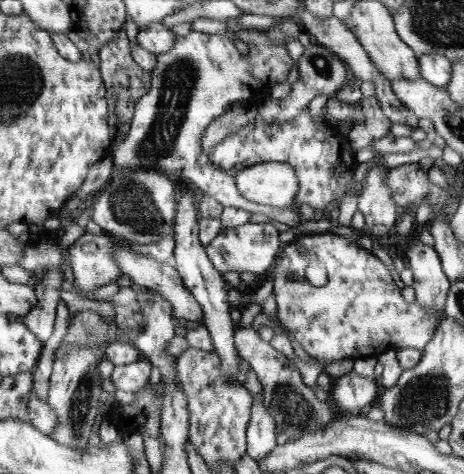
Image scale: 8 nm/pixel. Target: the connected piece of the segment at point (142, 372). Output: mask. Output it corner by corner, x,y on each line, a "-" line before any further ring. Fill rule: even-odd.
140,359
128,365
114,366
109,379
120,391
137,392
149,383
150,371
151,363

